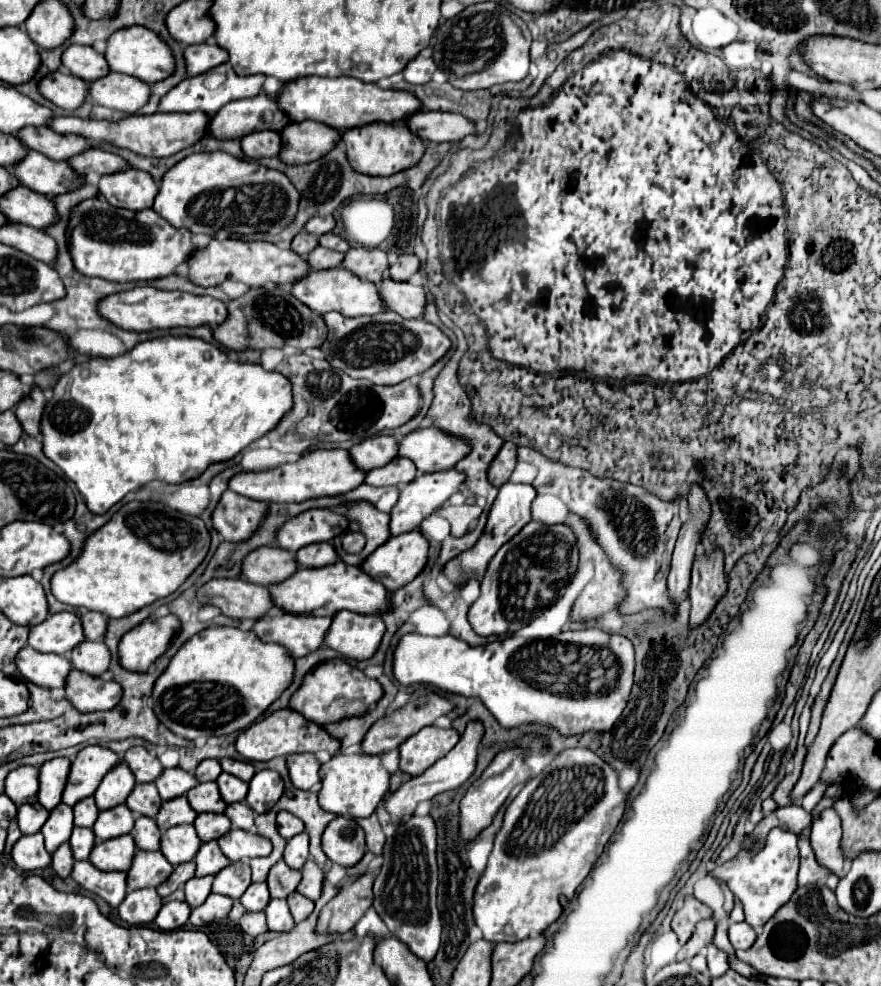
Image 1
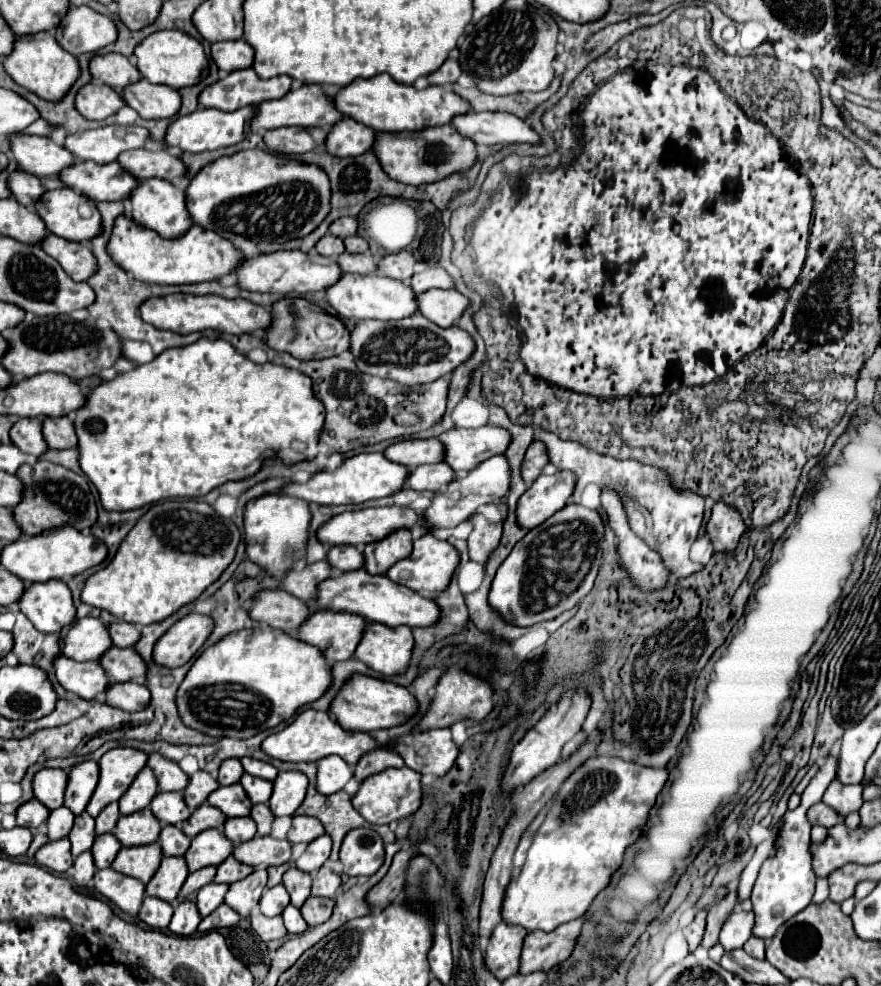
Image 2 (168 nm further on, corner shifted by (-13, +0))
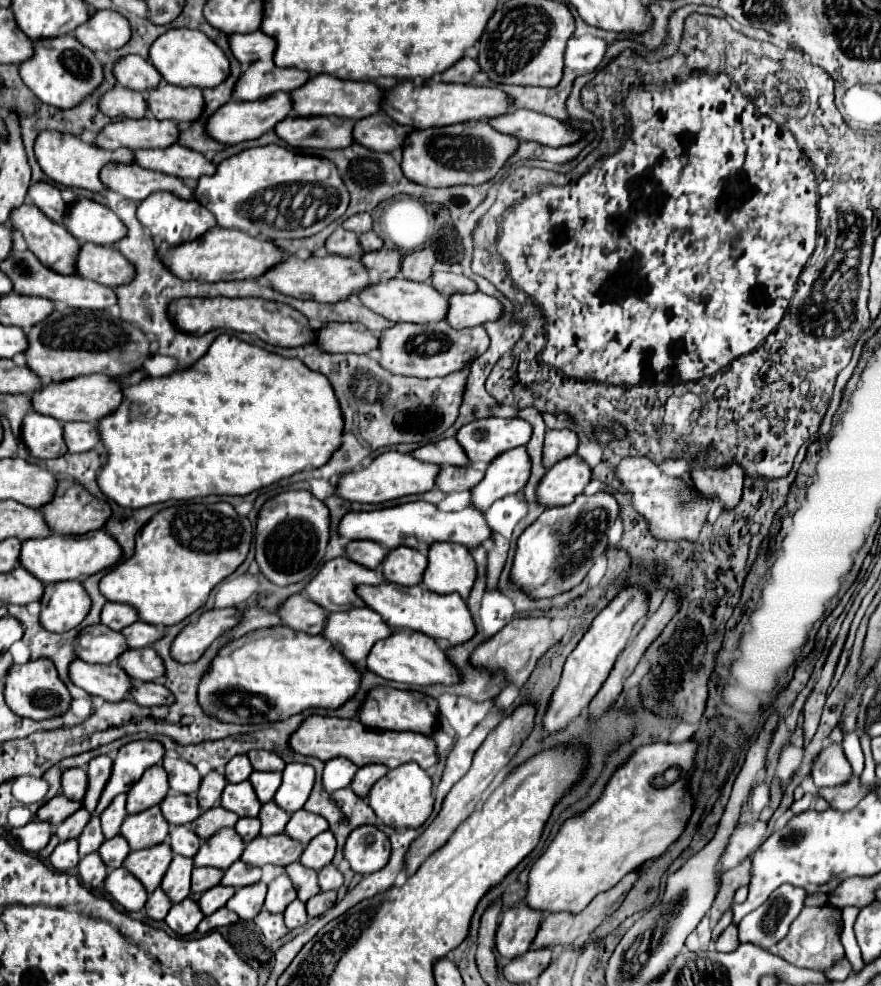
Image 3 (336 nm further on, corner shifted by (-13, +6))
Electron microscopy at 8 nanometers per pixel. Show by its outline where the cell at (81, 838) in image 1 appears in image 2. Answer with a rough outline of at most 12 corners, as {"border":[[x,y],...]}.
{"border":[[100,834],[90,850],[96,868],[108,868],[120,844],[114,834]]}

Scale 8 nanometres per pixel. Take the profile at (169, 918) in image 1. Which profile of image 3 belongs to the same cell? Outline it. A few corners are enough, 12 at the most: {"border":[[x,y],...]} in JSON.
{"border":[[186,898],[164,920],[178,936],[202,922],[198,902]]}

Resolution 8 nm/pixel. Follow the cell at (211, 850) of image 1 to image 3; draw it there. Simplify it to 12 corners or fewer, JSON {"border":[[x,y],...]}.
{"border":[[234,862],[222,886],[244,888],[260,882],[262,870]]}

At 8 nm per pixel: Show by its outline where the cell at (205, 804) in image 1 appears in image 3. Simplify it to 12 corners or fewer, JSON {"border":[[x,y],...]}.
{"border":[[248,780],[228,784],[222,808],[256,818],[262,806]]}

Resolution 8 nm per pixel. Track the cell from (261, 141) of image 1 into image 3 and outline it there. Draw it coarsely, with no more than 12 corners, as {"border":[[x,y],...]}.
{"border":[[286,118],[274,130],[292,148],[354,142],[354,120]]}

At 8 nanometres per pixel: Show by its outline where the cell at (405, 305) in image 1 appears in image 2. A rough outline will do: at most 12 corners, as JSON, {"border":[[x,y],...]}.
{"border":[[432,288],[416,294],[422,316],[448,328],[462,316],[468,298]]}

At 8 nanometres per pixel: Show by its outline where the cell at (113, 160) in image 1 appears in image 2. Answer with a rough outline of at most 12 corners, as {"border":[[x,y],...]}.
{"border":[[130,150],[118,164],[140,178],[174,180],[184,174],[168,150]]}

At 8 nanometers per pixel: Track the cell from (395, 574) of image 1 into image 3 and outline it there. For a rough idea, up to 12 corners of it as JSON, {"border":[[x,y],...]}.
{"border":[[438,542],[422,586],[466,600],[476,562],[464,546]]}

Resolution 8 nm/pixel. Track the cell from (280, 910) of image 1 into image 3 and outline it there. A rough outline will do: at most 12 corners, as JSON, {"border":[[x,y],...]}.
{"border":[[300,900],[286,908],[284,920],[290,930],[308,922],[306,906]]}

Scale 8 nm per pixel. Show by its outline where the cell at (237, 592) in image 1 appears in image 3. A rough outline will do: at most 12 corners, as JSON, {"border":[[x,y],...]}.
{"border":[[294,594],[280,606],[286,626],[316,636],[328,616]]}

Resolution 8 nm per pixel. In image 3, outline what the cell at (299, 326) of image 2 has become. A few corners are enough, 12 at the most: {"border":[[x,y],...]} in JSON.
{"border":[[326,324],[318,346],[370,354],[380,340],[362,324]]}

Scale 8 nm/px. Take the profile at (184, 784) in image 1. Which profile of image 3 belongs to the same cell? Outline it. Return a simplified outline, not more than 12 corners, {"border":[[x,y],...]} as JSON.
{"border":[[212,770],[196,794],[202,810],[220,802],[228,780]]}

